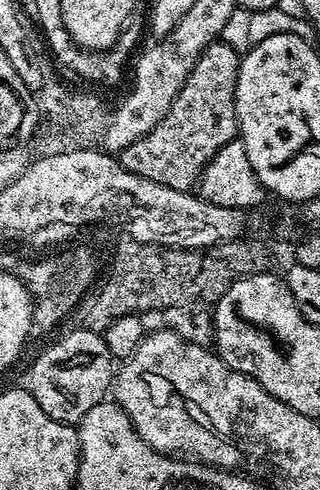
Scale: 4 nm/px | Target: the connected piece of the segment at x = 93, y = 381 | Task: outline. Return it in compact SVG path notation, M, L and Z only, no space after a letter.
M80 326L74 328L74 332L67 333L34 358L27 383L28 392L39 402L43 414L71 425L80 422L91 406L110 395L115 379L115 361L107 350L104 335Z

